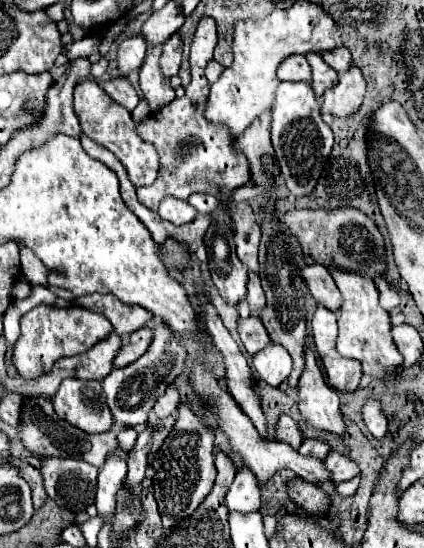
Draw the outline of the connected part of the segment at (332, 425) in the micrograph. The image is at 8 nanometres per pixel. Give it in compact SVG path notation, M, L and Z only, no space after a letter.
M306 348L306 368L298 386L298 408L304 420L318 430L344 436L344 416L340 410L338 394L324 382L324 376L316 364L310 348Z

